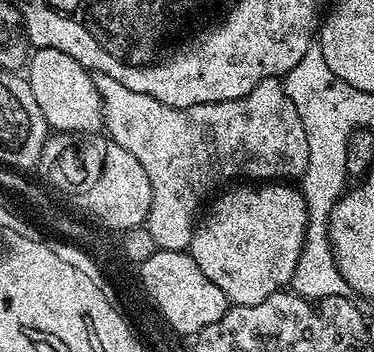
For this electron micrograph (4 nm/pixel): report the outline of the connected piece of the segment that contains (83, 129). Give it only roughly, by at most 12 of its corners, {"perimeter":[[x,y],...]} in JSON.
{"perimeter":[[35,48],[28,80],[47,126],[94,135],[102,97],[91,70]]}

